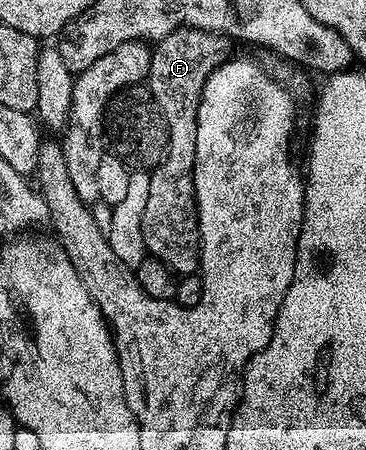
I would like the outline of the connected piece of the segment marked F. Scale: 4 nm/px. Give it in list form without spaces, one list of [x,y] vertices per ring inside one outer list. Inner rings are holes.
[[[188,26],[172,31],[166,39],[160,40],[152,48],[153,56],[149,66],[147,90],[157,102],[157,108],[160,109],[165,125],[169,129],[169,148],[165,151],[165,158],[152,168],[149,177],[147,206],[143,208],[143,241],[146,252],[152,258],[163,261],[163,265],[170,267],[178,277],[198,274],[201,262],[201,241],[197,233],[197,202],[193,188],[197,110],[201,104],[205,82],[220,63],[230,58],[229,43],[230,40],[220,33],[200,31]]]

